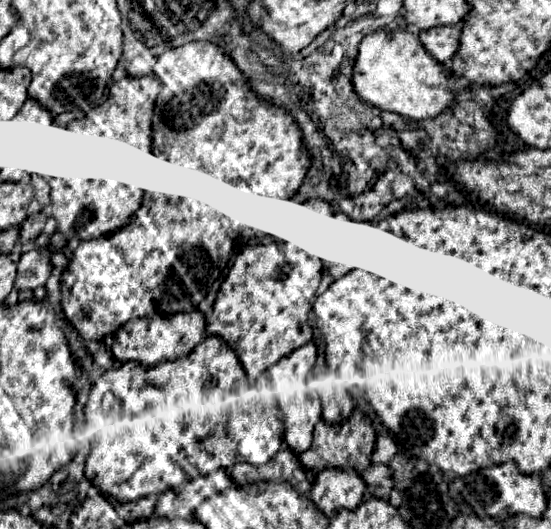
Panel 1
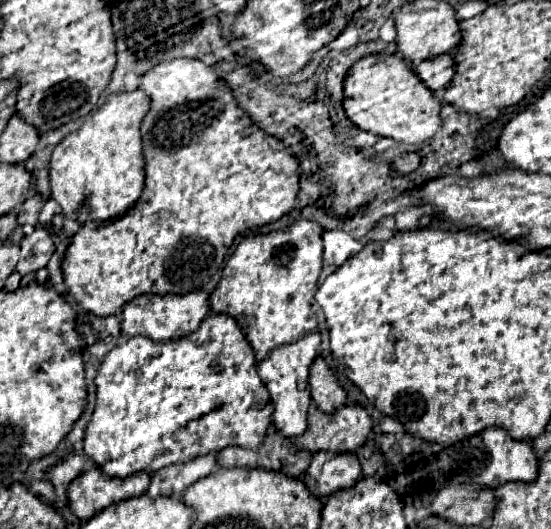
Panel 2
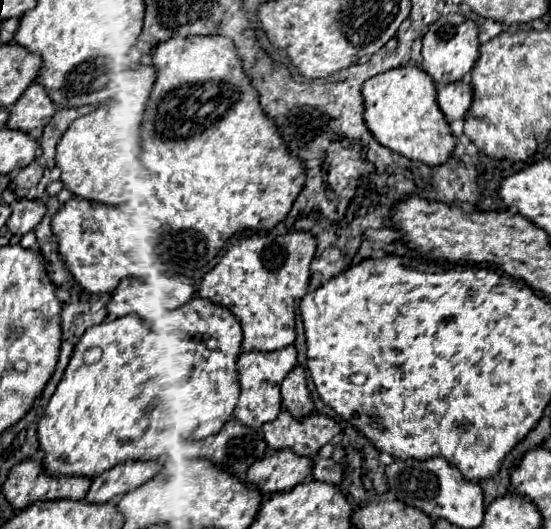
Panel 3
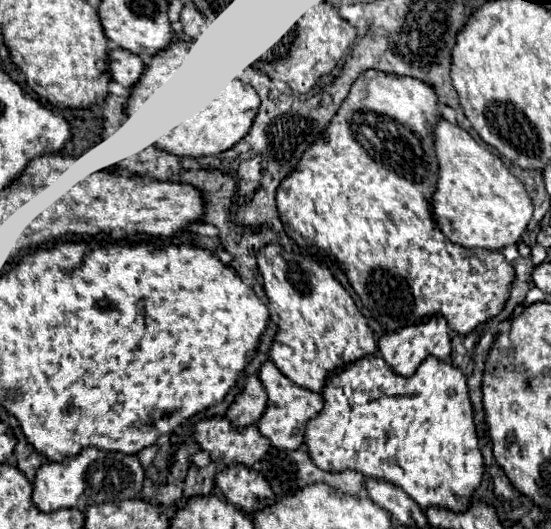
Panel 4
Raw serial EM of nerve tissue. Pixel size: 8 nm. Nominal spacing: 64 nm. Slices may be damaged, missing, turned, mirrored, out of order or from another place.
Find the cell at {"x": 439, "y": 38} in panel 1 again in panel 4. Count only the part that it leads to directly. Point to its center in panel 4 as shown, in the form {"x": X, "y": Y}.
{"x": 126, "y": 67}

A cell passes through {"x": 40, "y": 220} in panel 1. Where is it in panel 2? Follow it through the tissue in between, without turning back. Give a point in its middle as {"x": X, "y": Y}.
{"x": 29, "y": 216}

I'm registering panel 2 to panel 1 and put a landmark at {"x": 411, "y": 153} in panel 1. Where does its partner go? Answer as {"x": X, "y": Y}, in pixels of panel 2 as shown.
{"x": 407, "y": 175}

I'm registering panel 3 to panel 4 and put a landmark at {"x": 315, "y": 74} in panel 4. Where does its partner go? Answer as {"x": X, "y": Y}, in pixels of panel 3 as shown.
{"x": 291, "y": 58}

